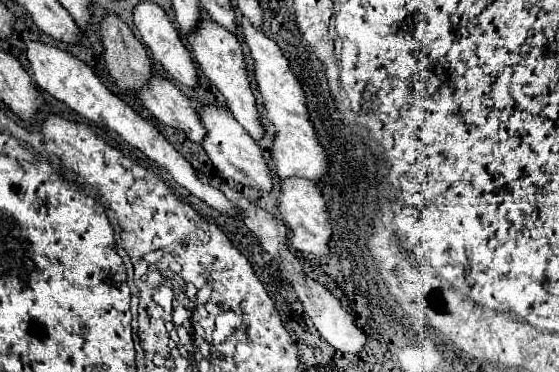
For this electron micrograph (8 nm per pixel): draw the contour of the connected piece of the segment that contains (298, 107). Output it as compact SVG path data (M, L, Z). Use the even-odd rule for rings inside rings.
M243 17L241 21L243 29L243 43L249 47L251 57L255 61L255 81L257 89L263 97L263 107L267 111L267 119L271 125L275 125L277 133L271 143L269 157L275 165L275 173L281 177L305 177L305 179L319 179L327 171L327 153L325 149L317 143L315 129L309 121L307 107L305 107L305 95L295 79L295 75L289 71L289 63L283 57L281 49L277 47L275 41L265 37L259 29L255 29L249 19Z

